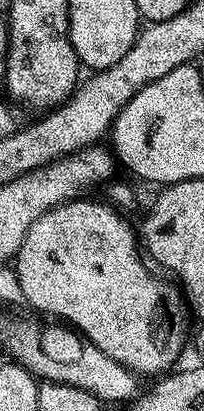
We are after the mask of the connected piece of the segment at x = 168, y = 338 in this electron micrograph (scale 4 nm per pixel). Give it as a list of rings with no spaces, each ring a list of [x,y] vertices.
[[[90,198],[70,200],[66,204],[49,208],[40,218],[36,218],[36,222],[32,222],[28,234],[24,234],[24,242],[20,246],[16,257],[16,271],[18,273],[18,281],[20,282],[20,290],[22,291],[22,300],[25,303],[30,303],[38,312],[47,312],[50,315],[47,317],[57,318],[59,321],[65,322],[69,327],[81,333],[91,344],[94,344],[100,350],[104,350],[104,354],[108,354],[108,358],[120,362],[120,366],[124,366],[130,372],[141,374],[143,377],[145,377],[144,375],[150,376],[149,378],[157,377],[159,374],[169,373],[177,365],[174,363],[177,362],[178,355],[181,354],[182,347],[186,344],[186,316],[188,317],[188,305],[177,283],[171,282],[169,279],[167,279],[168,281],[157,280],[146,269],[147,261],[140,251],[140,240],[136,235],[135,225],[133,228],[122,217],[125,215],[119,209],[115,208],[113,204],[109,202],[103,202],[101,204],[98,200],[86,199]]]

